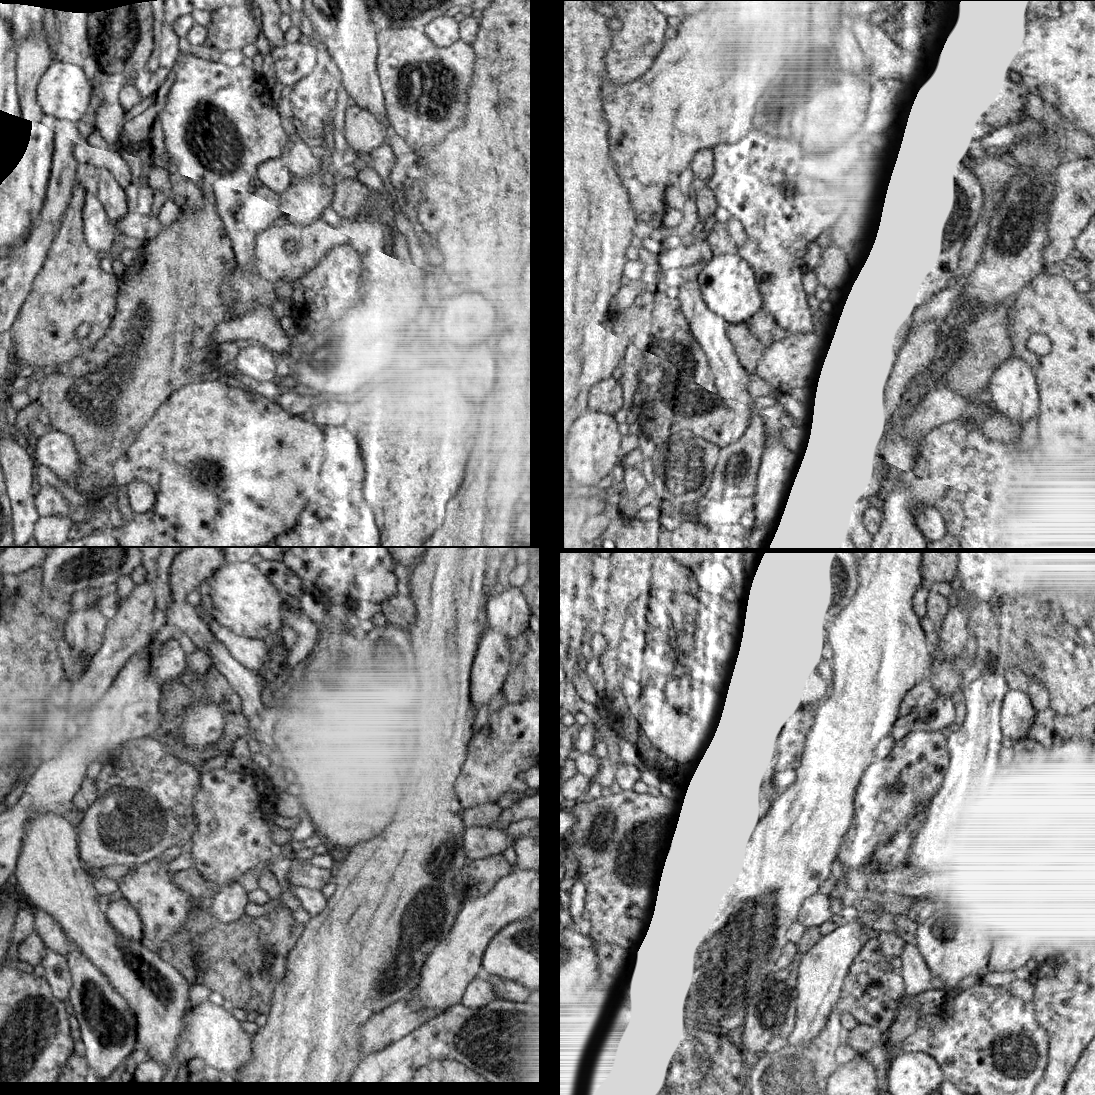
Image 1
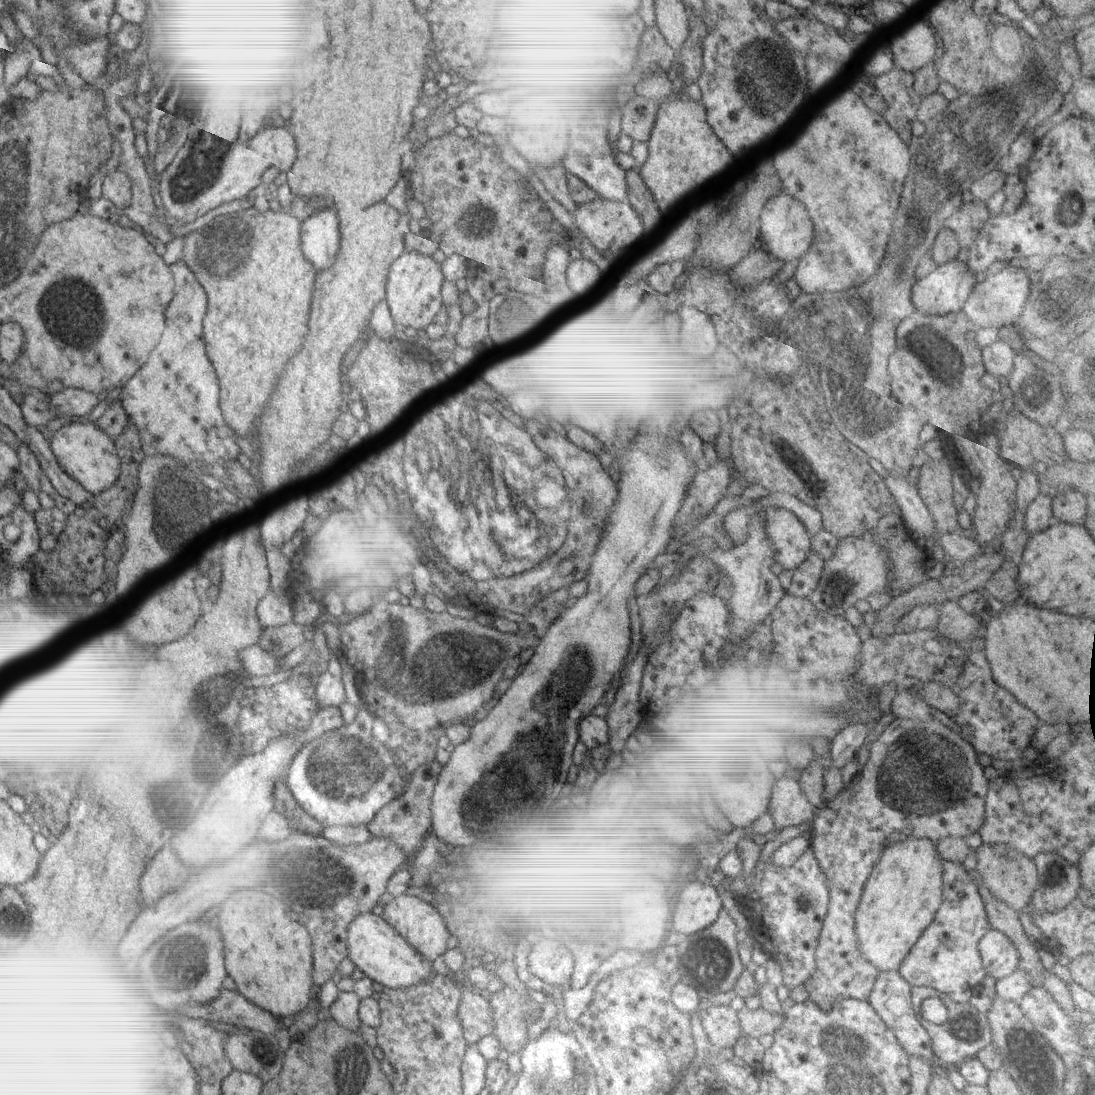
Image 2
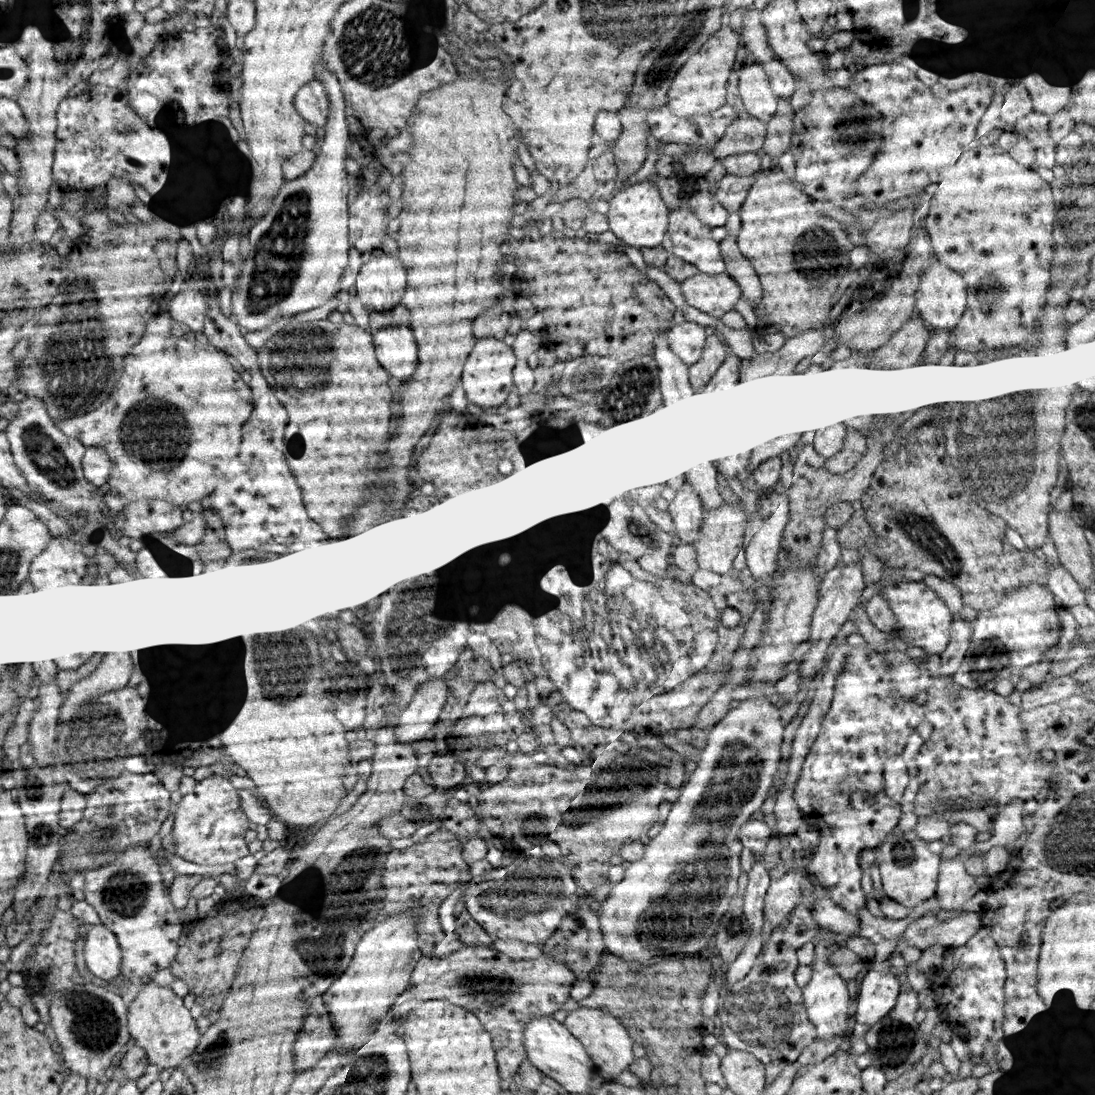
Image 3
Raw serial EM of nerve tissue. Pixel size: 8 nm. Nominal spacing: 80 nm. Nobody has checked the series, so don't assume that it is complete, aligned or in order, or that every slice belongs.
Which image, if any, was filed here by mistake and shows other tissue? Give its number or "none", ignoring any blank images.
none

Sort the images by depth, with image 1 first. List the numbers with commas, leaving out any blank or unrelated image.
1, 2, 3

